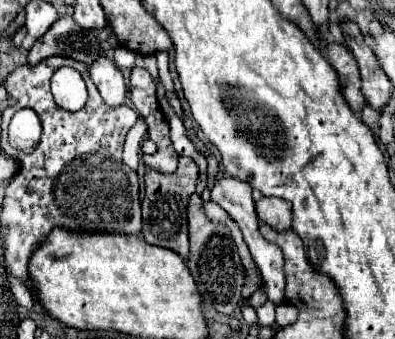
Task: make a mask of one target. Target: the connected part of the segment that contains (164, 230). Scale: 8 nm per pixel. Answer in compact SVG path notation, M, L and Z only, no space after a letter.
M179 157L179 167L175 173L161 173L161 171L151 169L151 167L147 167L147 171L145 171L145 197L147 197L147 201L141 201L141 211L143 211L143 231L141 233L143 233L147 243L171 249L171 251L179 253L183 259L187 259L187 255L189 255L187 203L189 203L189 197L195 193L197 175L199 175L199 169L191 157Z

